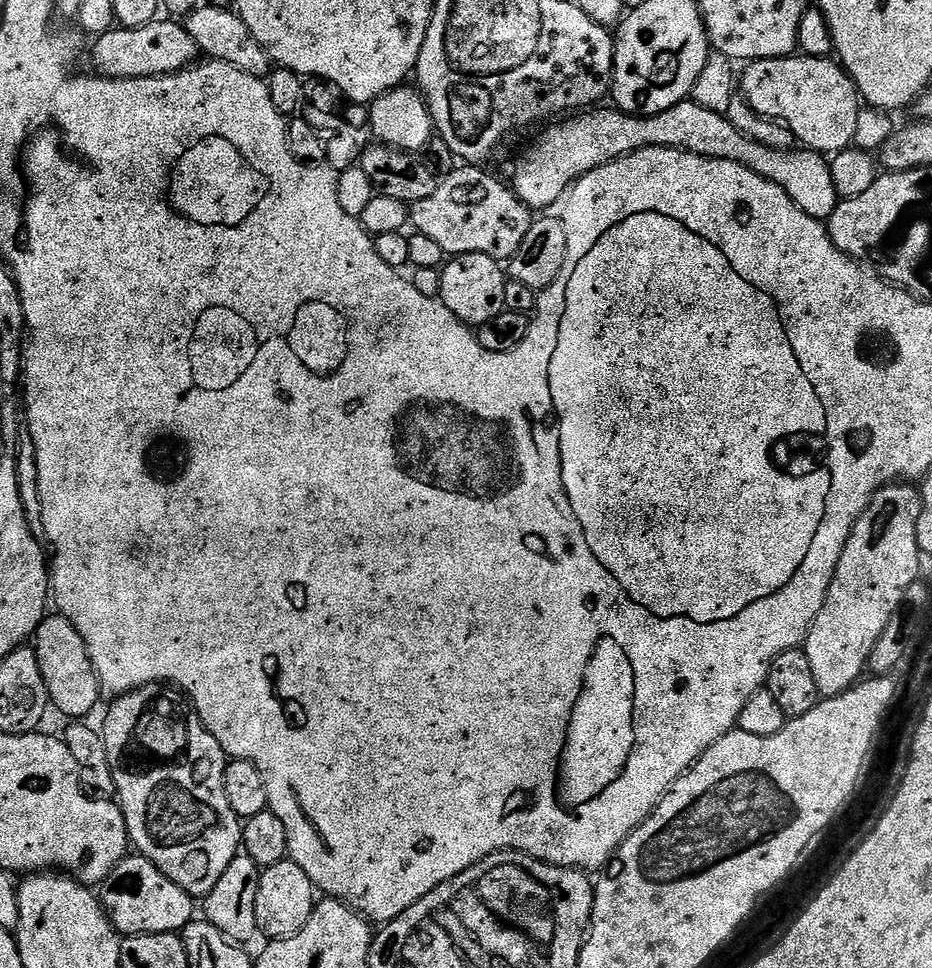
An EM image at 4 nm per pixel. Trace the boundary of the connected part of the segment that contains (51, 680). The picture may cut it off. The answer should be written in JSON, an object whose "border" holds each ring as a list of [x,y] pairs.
{"border":[[[57,612],[45,615],[42,623],[32,639],[35,657],[38,658],[38,668],[46,683],[47,694],[51,707],[68,716],[70,720],[85,719],[96,706],[102,689],[97,678],[93,663],[90,662],[89,651],[82,636],[75,630],[73,624]]]}

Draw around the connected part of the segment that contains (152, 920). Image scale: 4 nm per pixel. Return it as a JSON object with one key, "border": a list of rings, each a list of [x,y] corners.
{"border":[[[129,854],[99,885],[100,905],[121,937],[153,936],[174,932],[183,933],[184,927],[192,923],[198,912],[198,904],[193,896],[186,894],[182,886],[170,882],[154,862],[145,856]]]}

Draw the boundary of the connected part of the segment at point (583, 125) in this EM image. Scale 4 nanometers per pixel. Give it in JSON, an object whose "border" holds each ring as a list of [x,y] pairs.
{"border":[[[689,98],[687,100],[683,100],[682,102],[678,102],[678,106],[670,106],[670,110],[662,110],[662,114],[650,114],[649,116],[635,116],[634,114],[630,114],[629,112],[621,112],[620,109],[615,106],[607,106],[608,108],[604,108],[604,107],[605,106],[596,106],[596,107],[593,107],[591,110],[584,110],[584,111],[581,111],[579,114],[569,115],[567,118],[561,119],[559,122],[553,123],[551,126],[548,126],[548,127],[553,126],[553,128],[546,129],[545,132],[542,133],[541,136],[538,137],[537,140],[534,141],[533,144],[530,145],[529,148],[526,149],[525,152],[522,153],[521,156],[517,158],[516,173],[513,174],[512,180],[510,179],[510,187],[512,191],[516,193],[516,196],[520,199],[520,201],[523,204],[525,204],[527,208],[529,208],[529,210],[537,210],[536,208],[544,208],[540,210],[548,210],[548,209],[551,209],[551,208],[548,208],[551,206],[551,204],[557,203],[556,205],[559,205],[561,201],[565,199],[566,193],[569,191],[569,189],[571,189],[572,185],[575,184],[576,181],[580,179],[580,177],[587,174],[587,172],[589,172],[590,170],[594,170],[598,166],[606,166],[610,162],[614,162],[616,159],[619,158],[619,156],[629,156],[630,153],[637,152],[638,150],[642,150],[643,148],[677,148],[678,150],[682,150],[683,152],[689,152],[690,154],[698,154],[699,156],[705,156],[706,158],[714,158],[715,160],[729,160],[730,162],[738,162],[742,166],[746,166],[746,170],[754,170],[754,174],[758,174],[762,178],[766,178],[767,180],[769,180],[770,182],[774,182],[778,186],[782,186],[782,190],[786,190],[786,194],[790,194],[790,198],[798,206],[798,210],[802,210],[806,214],[810,214],[810,218],[814,218],[815,220],[818,220],[821,222],[826,222],[834,214],[834,210],[836,209],[836,206],[838,203],[838,197],[837,197],[836,191],[834,190],[834,180],[832,178],[832,165],[827,155],[821,154],[819,152],[814,152],[812,151],[811,148],[806,148],[803,146],[793,146],[790,148],[771,148],[770,146],[762,146],[762,142],[754,142],[754,138],[750,138],[749,136],[744,136],[742,134],[742,130],[738,130],[738,126],[734,126],[734,122],[730,122],[728,120],[727,115],[722,114],[722,113],[715,113],[714,110],[708,110],[706,106],[700,105],[698,101],[694,100],[693,98]]]}

